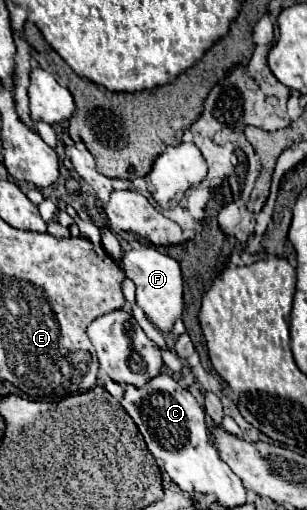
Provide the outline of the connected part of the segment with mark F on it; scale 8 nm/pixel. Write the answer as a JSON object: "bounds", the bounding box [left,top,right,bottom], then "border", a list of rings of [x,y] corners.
{"bounds":[122,247,184,331],"border":[[[140,247],[130,249],[122,257],[122,267],[126,279],[130,279],[136,285],[136,305],[146,313],[146,317],[160,329],[170,331],[174,321],[184,311],[184,299],[182,299],[182,275],[180,265],[170,255],[160,253],[156,247]]]}

